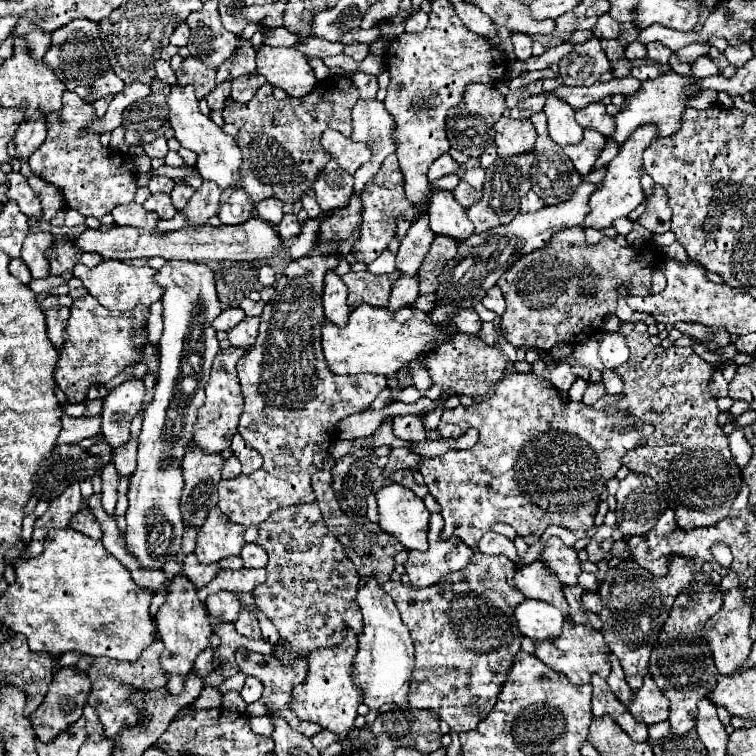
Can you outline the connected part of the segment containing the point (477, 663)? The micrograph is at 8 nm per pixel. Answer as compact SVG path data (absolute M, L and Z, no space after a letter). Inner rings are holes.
M475 552L467 564L467 568L463 570L457 570L457 572L451 572L447 576L443 576L437 584L433 586L427 586L427 588L413 588L411 584L403 584L403 582L385 582L383 584L383 590L393 598L399 614L401 614L401 620L403 624L409 628L411 632L411 638L413 638L413 646L415 646L415 670L413 670L413 676L411 676L411 686L409 686L409 704L413 708L425 708L425 710L433 710L441 716L441 720L445 720L453 732L465 732L465 730L473 730L477 726L477 716L471 716L467 712L467 708L481 708L483 712L489 712L497 700L497 694L501 692L503 684L505 684L505 676L509 672L509 666L513 666L513 660L517 656L517 652L521 650L521 630L517 628L517 622L515 622L515 616L513 616L513 610L515 606L525 598L519 588L515 586L515 570L517 566L507 558L507 556L487 556L487 554L481 554L481 552Z

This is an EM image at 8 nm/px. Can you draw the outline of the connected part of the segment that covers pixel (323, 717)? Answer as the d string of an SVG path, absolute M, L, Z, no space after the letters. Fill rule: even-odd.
M345 628L345 640L341 644L333 648L319 648L309 652L307 680L305 684L293 690L293 704L291 704L293 712L301 720L317 722L323 728L335 732L339 740L343 740L353 728L353 720L357 718L357 708L361 704L361 692L353 686L353 678L351 678L355 652L357 652L357 636L355 632L349 632L349 628Z

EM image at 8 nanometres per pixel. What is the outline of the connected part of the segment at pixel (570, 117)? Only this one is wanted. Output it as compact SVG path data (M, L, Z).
M547 94L547 104L545 104L545 116L549 124L549 136L559 144L579 144L583 140L583 128L575 120L575 110L565 104L563 100L555 98L553 94Z

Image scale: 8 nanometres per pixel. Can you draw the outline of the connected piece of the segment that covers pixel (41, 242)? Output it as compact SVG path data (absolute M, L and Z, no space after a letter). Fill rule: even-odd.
M39 232L39 234L29 234L23 242L21 258L31 270L33 278L47 278L49 276L49 260L43 254L51 246L53 234L49 232Z

